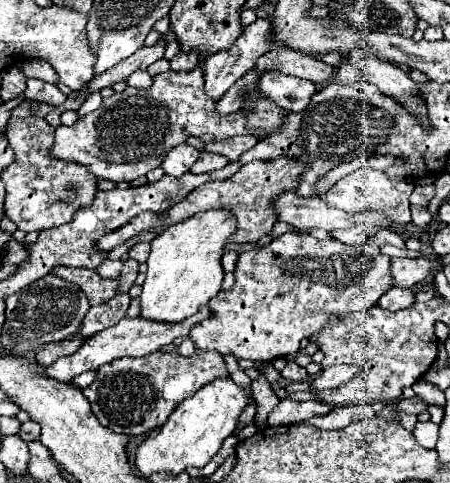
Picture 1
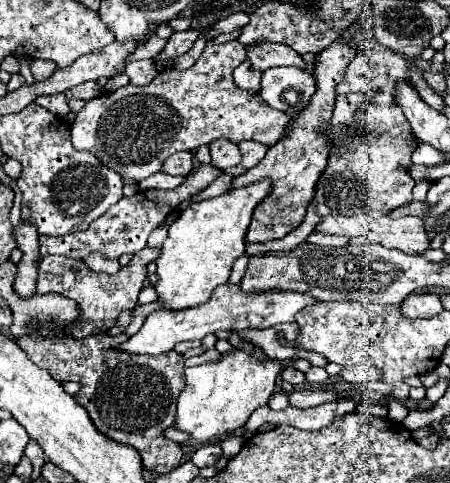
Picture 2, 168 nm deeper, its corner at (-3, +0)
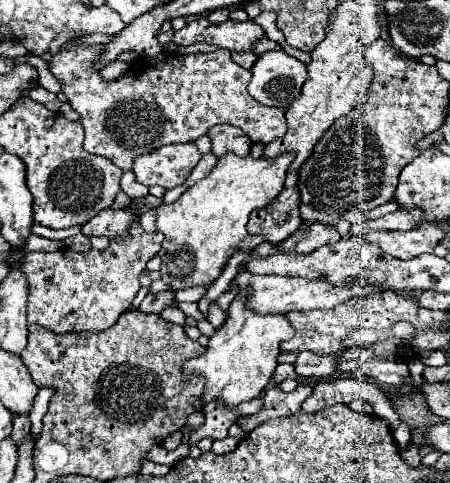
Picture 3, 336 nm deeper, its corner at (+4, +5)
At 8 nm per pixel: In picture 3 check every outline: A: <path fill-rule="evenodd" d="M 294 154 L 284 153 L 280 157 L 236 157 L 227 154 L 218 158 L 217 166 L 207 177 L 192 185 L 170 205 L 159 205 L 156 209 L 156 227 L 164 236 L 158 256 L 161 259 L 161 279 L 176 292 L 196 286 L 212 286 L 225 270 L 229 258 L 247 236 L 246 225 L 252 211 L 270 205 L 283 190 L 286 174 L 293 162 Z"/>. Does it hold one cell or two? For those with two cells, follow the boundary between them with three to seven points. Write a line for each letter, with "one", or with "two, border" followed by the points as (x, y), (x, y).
A: one

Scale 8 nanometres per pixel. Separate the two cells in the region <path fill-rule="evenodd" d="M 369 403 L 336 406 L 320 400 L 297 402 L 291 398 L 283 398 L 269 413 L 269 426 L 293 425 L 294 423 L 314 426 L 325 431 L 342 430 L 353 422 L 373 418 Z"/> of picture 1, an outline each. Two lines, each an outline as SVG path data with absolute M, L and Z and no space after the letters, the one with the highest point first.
M283 398L275 405L273 411L269 413L269 426L293 425L301 423L308 418L323 416L334 408L331 404L326 404L320 400L297 402L291 398Z
M369 403L336 406L323 416L308 418L301 421L300 424L314 426L325 431L342 430L353 422L361 421L361 419L373 418L376 413L373 412Z

